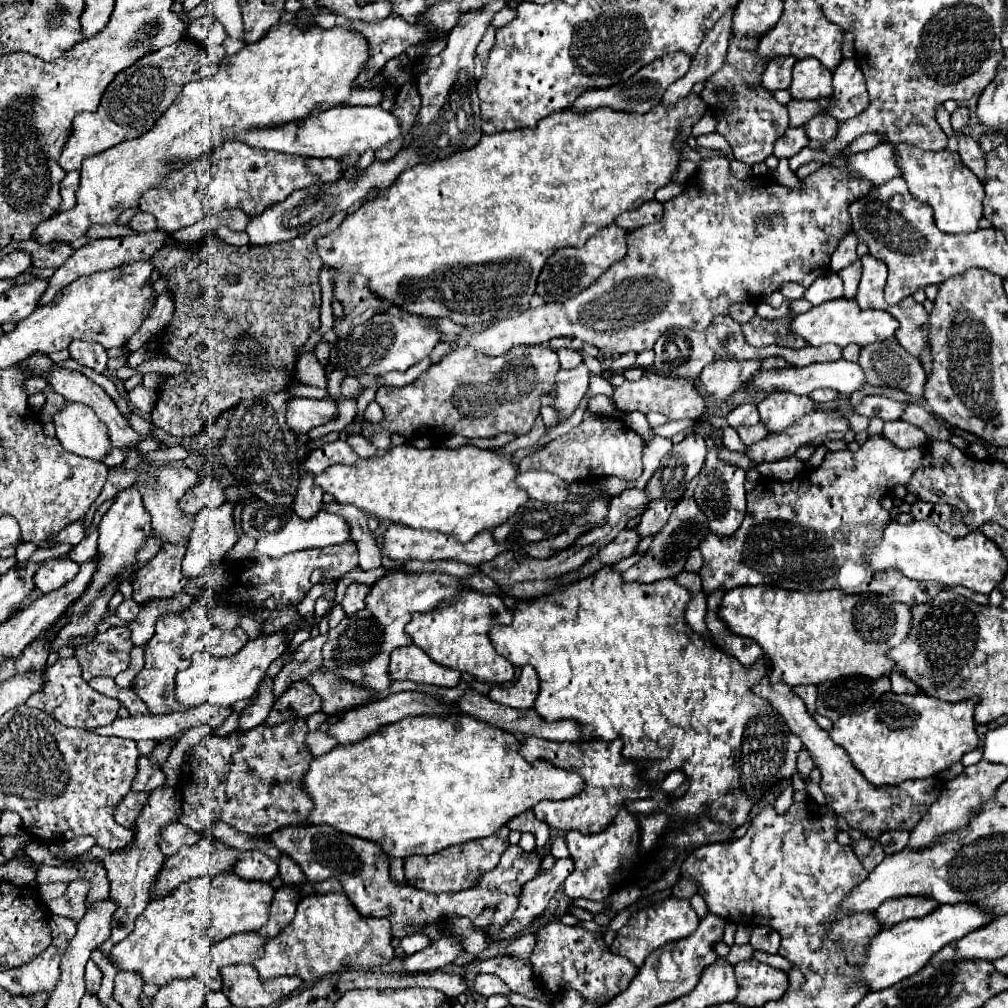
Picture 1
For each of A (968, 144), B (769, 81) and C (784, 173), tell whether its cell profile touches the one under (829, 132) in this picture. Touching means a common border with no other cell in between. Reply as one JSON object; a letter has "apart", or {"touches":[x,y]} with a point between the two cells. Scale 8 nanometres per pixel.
{"A":"apart","B":"apart","C":"apart"}

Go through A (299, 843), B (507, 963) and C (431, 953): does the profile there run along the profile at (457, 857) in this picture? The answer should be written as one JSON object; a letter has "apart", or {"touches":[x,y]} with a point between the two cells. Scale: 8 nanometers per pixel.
{"A":{"touches":[463,889]},"B":"apart","C":"apart"}

